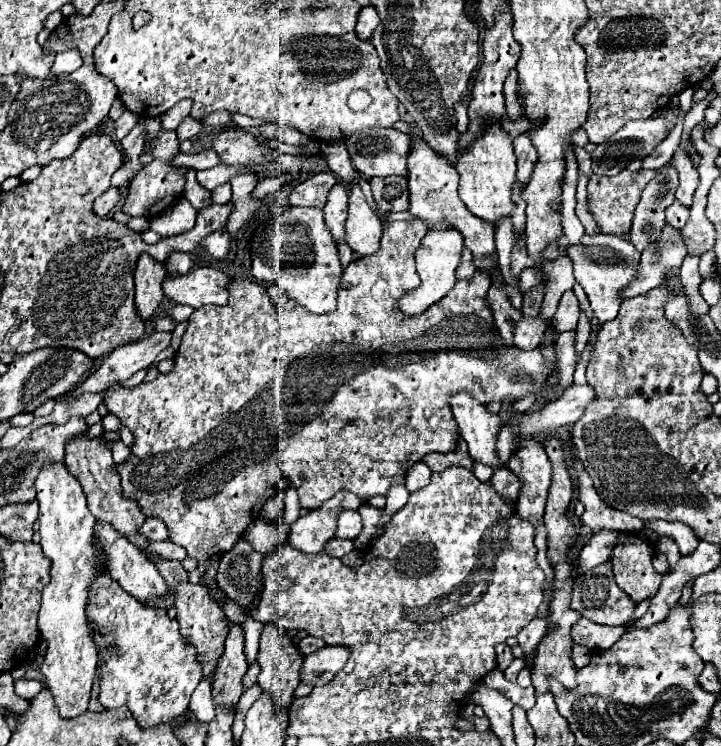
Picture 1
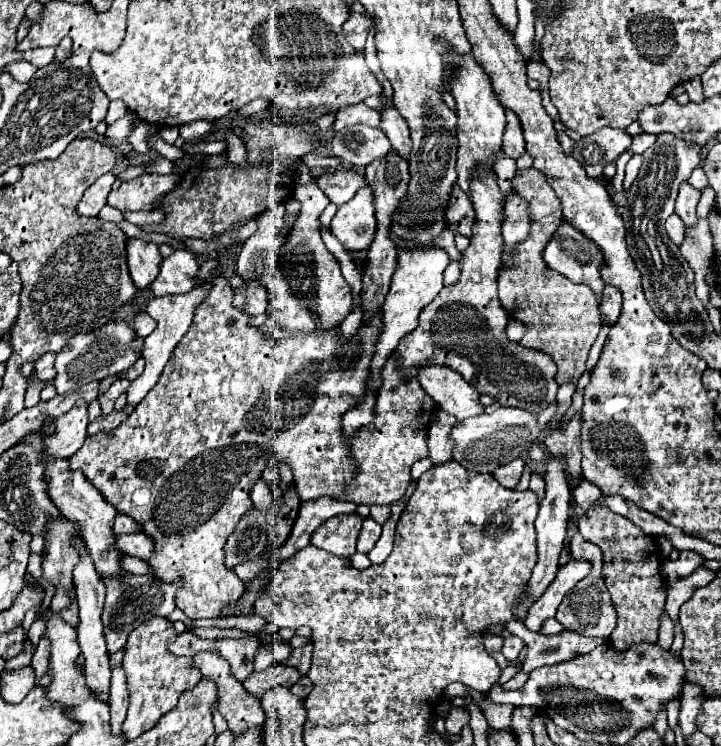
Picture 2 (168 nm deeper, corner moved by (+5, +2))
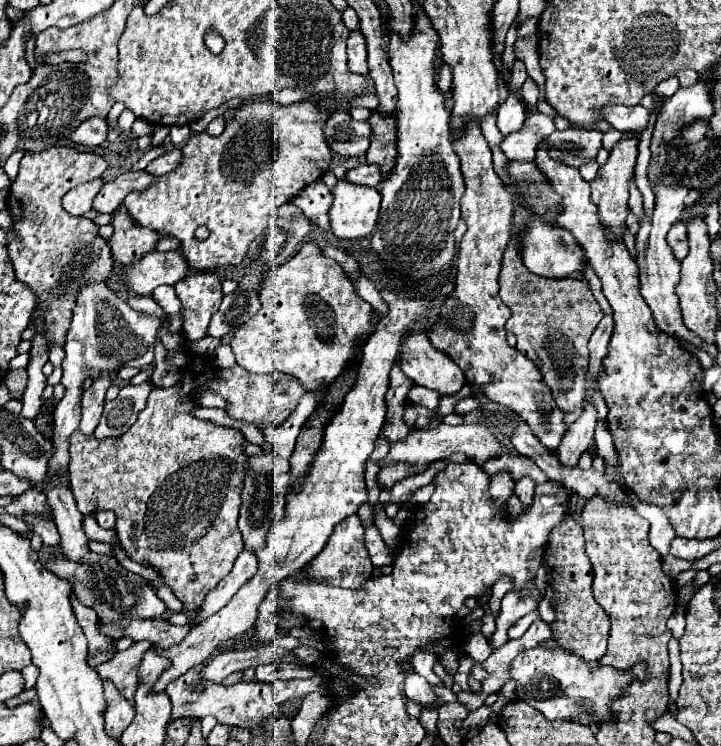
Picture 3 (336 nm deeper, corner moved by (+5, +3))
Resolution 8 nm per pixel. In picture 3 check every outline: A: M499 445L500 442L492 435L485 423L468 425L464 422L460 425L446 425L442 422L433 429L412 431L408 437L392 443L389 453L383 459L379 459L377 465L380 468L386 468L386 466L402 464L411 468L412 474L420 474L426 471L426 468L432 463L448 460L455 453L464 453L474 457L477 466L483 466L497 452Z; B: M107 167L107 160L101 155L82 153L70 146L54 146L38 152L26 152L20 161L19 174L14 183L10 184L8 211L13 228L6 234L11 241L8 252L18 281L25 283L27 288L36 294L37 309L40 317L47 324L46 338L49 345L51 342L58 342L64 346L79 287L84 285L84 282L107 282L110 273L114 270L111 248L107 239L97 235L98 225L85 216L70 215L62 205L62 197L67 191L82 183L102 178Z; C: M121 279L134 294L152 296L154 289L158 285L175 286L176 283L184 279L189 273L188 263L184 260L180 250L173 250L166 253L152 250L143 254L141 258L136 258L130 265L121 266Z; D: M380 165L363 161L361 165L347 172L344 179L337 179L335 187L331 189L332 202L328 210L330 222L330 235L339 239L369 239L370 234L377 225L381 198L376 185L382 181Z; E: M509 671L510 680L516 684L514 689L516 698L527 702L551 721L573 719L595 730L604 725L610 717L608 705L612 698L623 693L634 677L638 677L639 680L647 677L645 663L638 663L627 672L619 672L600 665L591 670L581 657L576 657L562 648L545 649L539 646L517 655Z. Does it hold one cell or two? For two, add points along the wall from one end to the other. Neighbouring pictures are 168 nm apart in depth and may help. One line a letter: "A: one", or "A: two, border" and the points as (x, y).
A: one
B: one
C: one
D: two, border (344, 179), (351, 180), (357, 184), (375, 187)
E: one

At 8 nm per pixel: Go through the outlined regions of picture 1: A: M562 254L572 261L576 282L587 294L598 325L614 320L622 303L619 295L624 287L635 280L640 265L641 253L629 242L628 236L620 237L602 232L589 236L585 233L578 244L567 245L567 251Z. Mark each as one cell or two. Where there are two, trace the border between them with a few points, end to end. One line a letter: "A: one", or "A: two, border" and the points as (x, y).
A: one

